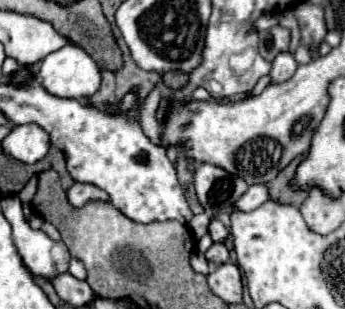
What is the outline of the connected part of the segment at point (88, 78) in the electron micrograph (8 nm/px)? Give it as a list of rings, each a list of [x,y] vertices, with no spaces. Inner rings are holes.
[[[68,44],[42,60],[34,80],[54,96],[80,100],[98,92],[102,70],[86,50]]]

